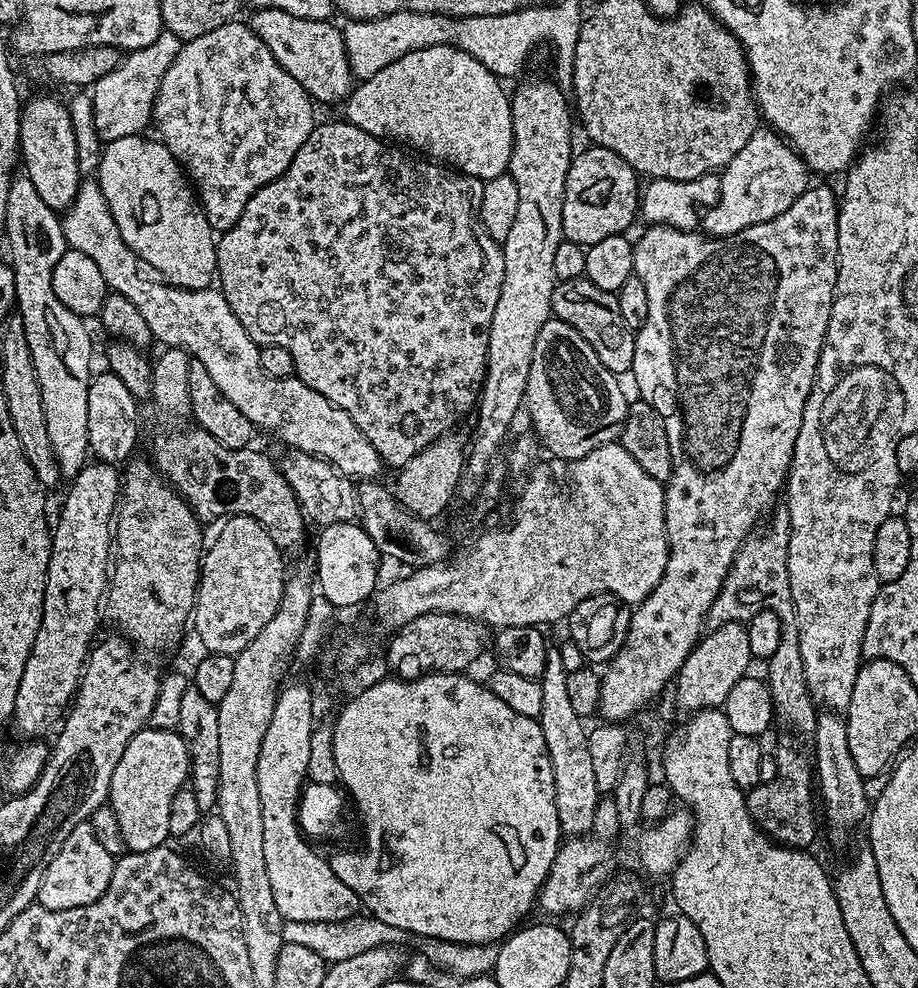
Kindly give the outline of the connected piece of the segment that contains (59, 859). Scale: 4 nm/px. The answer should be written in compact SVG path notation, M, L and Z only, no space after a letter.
M82 823L70 834L70 838L66 838L62 850L50 862L46 874L42 874L37 901L46 906L46 910L70 910L74 906L94 902L102 898L102 894L106 894L106 886L110 886L113 863L113 856L108 853L106 846L102 846L102 842L98 842L91 823Z

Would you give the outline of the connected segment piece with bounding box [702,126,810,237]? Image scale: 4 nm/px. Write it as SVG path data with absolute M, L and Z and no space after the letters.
M767 126L757 127L750 142L746 142L719 173L723 184L721 196L704 212L703 231L710 236L733 236L738 230L746 230L746 226L778 218L782 210L790 210L792 203L810 187L808 176L808 165L780 133Z

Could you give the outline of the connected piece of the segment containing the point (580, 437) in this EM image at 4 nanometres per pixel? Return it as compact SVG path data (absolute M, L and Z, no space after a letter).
M549 318L546 326L538 330L538 338L534 341L534 358L530 358L530 376L526 378L526 394L523 411L528 412L528 420L532 423L539 447L548 451L549 457L557 460L573 460L590 454L590 450L598 450L598 446L606 446L619 441L620 431L628 413L629 397L624 397L620 389L621 381L602 362L598 362L598 354L590 350L590 342L578 334L566 322Z

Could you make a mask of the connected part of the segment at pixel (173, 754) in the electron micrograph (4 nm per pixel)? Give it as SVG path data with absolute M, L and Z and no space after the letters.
M146 726L138 735L130 738L126 750L122 750L122 758L118 758L118 766L114 766L114 778L110 778L107 799L114 810L114 818L118 818L118 830L127 851L145 852L165 847L169 839L170 802L174 802L174 794L189 783L191 770L188 747L179 731Z

